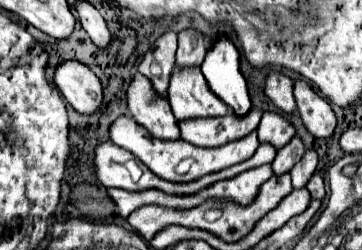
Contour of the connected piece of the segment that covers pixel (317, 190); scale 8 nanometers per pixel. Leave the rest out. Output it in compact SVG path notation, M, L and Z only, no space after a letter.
M314 174L306 188L308 188L308 192L310 192L310 196L312 196L312 198L318 198L318 200L322 200L322 198L324 198L324 180L322 180L322 176L320 176L320 174Z

